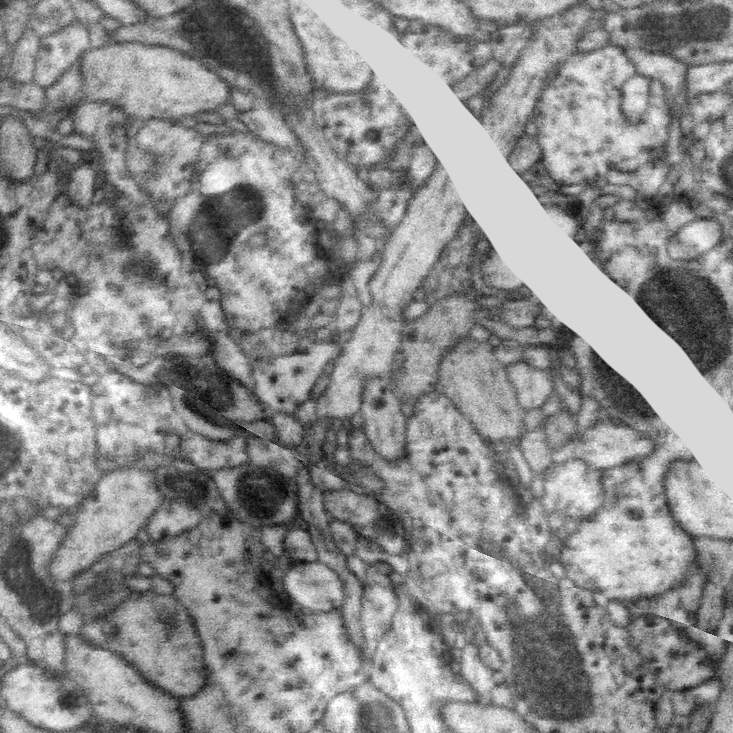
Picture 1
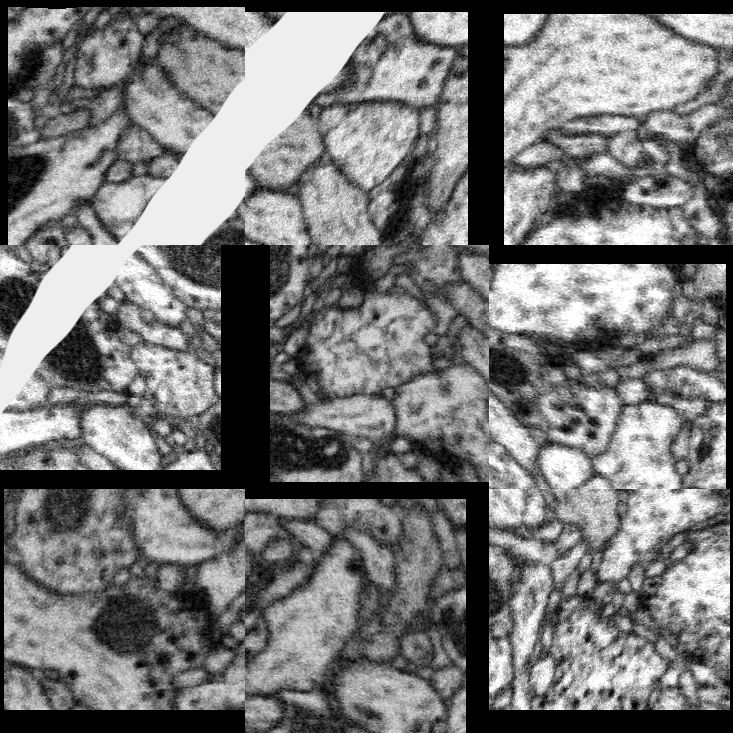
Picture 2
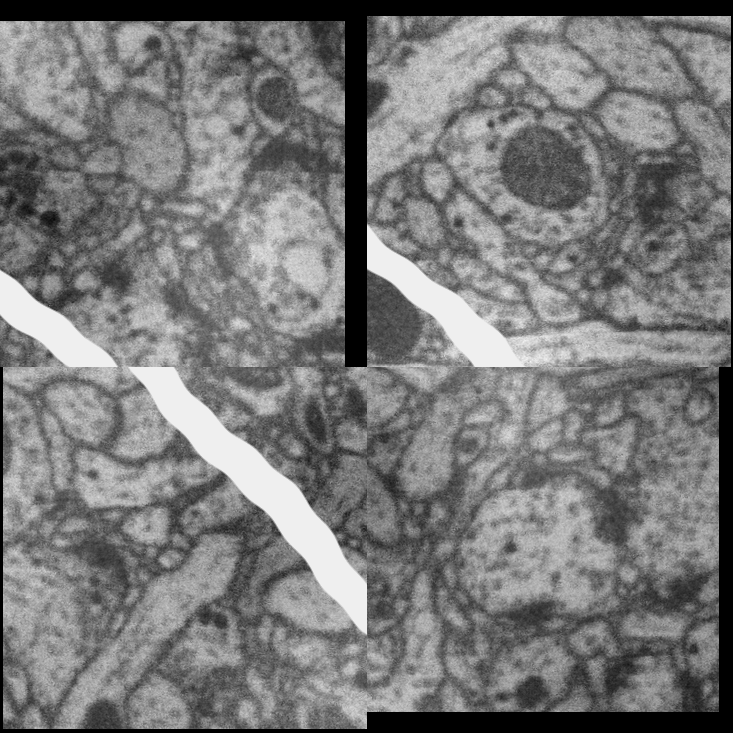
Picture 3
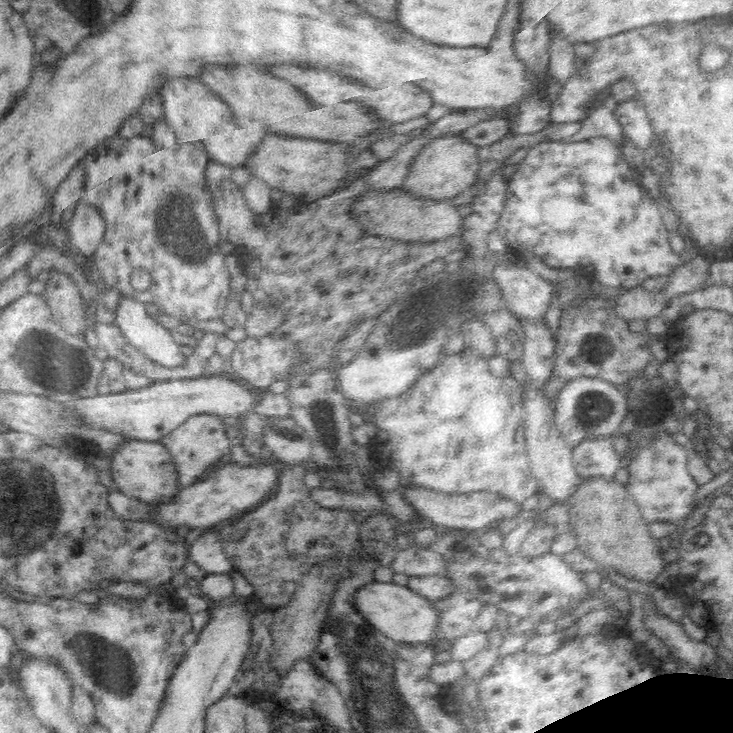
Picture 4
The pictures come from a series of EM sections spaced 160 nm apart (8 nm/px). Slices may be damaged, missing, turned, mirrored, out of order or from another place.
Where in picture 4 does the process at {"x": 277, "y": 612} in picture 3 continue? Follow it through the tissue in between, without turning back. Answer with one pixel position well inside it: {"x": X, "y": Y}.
{"x": 403, "y": 615}

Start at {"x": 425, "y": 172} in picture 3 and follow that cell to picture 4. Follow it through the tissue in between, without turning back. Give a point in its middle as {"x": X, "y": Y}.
{"x": 88, "y": 232}

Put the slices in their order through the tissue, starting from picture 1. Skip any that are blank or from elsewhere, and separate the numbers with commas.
1, 2, 3, 4

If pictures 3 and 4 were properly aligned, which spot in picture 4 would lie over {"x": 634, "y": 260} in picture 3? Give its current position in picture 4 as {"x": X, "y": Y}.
{"x": 251, "y": 321}

